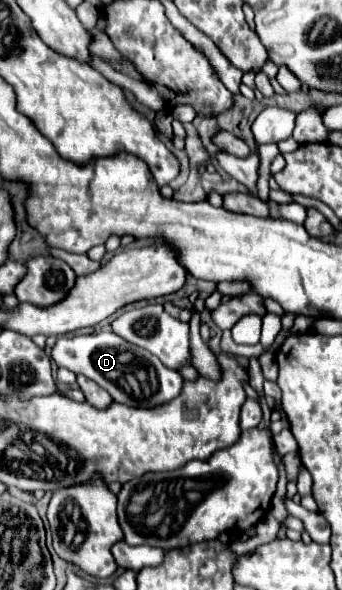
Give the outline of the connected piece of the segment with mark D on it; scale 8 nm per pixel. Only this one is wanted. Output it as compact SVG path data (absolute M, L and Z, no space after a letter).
M113 331L77 335L77 337L61 337L57 339L51 357L59 367L67 367L77 375L85 375L87 379L103 387L117 403L131 405L131 407L149 409L155 405L163 405L175 399L181 393L183 383L185 383L179 371L167 369L155 355L127 343Z

